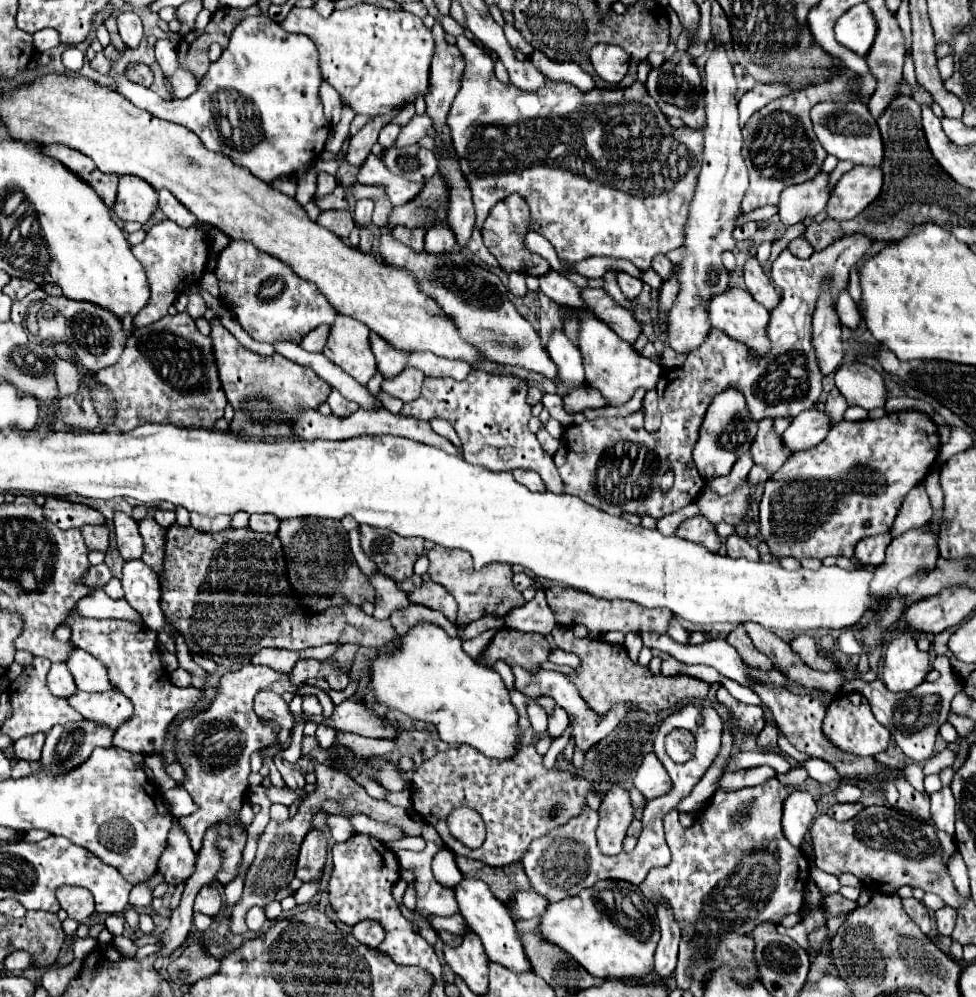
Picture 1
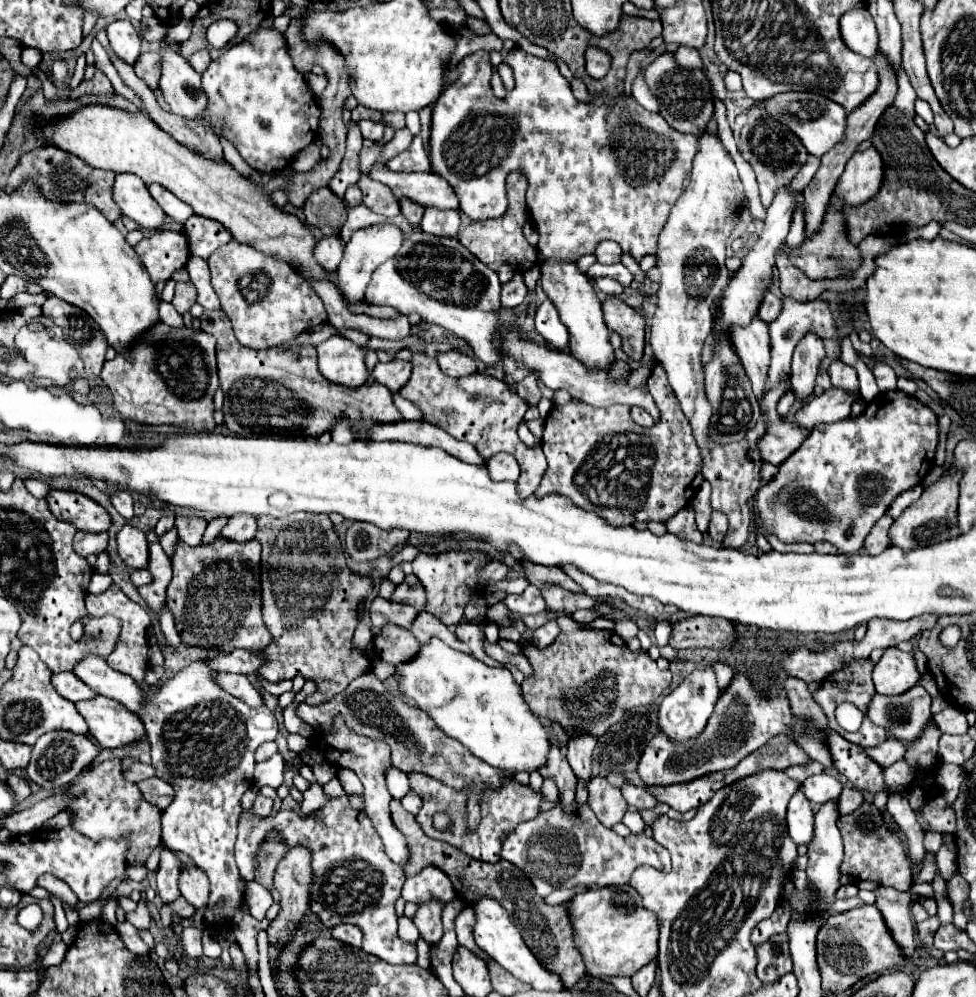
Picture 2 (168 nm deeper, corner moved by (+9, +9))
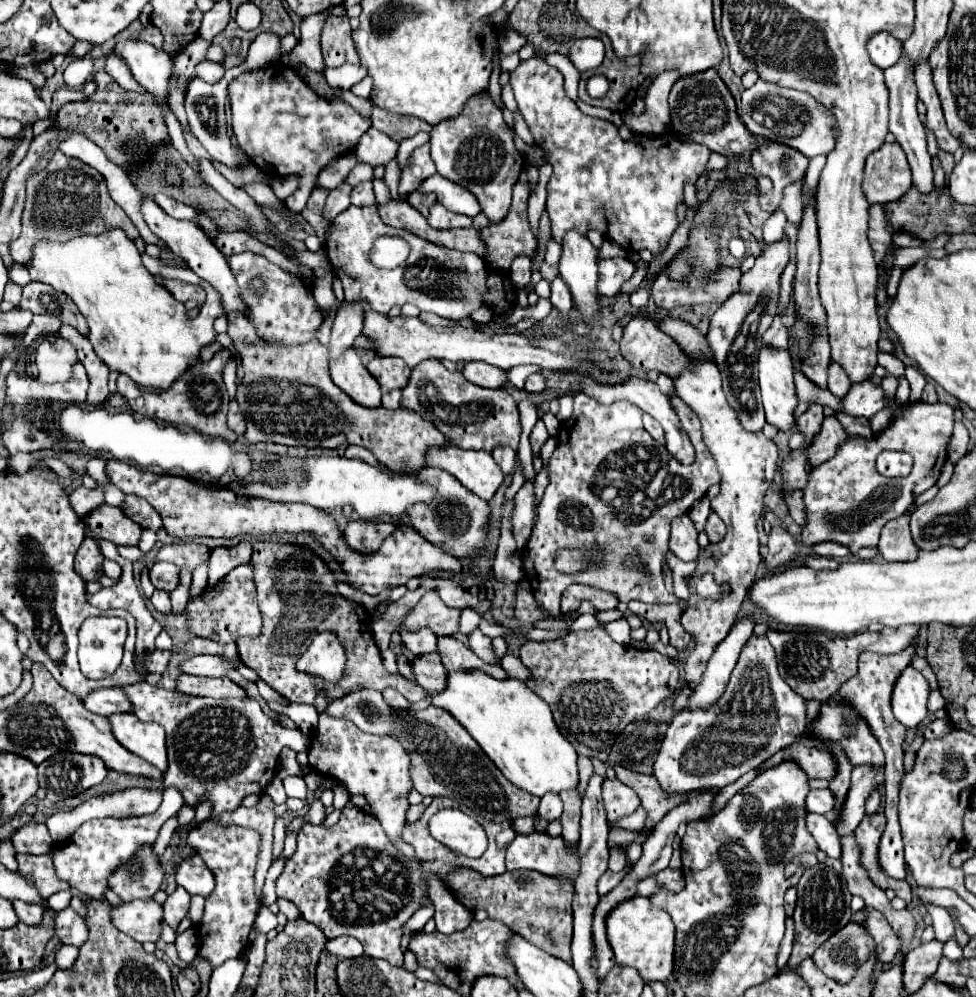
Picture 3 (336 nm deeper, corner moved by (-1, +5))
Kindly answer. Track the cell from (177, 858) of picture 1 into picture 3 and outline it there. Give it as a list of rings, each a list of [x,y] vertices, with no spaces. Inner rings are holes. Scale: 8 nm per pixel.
[[[176,887],[176,891],[172,895],[168,895],[168,899],[164,903],[164,921],[172,929],[176,929],[178,923],[186,917],[188,907],[190,907],[190,895],[184,893],[184,889]]]

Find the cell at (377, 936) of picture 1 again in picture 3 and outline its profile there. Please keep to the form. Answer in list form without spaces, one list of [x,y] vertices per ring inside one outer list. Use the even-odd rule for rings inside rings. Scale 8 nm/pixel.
[[[336,937],[336,939],[330,939],[326,943],[326,951],[338,955],[340,959],[352,959],[352,957],[360,957],[364,953],[360,941],[356,941],[354,937]]]

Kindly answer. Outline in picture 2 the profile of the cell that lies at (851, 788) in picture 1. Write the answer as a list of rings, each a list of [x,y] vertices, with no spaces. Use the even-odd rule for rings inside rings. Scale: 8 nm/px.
[[[820,773],[820,775],[814,775],[814,777],[808,777],[800,791],[804,793],[804,797],[812,803],[826,803],[826,801],[832,801],[836,797],[840,797],[842,793],[842,783],[830,775],[830,773]]]

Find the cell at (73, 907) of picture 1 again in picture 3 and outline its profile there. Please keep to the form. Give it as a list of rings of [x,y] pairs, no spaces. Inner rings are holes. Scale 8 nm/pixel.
[[[48,853],[46,855],[18,855],[16,859],[18,859],[18,871],[22,875],[32,873],[36,889],[44,899],[48,899],[56,891],[70,889],[70,885],[66,881],[60,881],[56,877],[54,867],[52,867],[52,857]]]

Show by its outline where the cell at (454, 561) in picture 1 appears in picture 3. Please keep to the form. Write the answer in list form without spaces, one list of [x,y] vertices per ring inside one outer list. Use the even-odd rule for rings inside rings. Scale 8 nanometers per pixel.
[[[430,589],[408,613],[402,625],[410,631],[428,627],[436,635],[454,635],[460,629],[460,611],[446,607],[444,601],[438,597],[438,591]]]

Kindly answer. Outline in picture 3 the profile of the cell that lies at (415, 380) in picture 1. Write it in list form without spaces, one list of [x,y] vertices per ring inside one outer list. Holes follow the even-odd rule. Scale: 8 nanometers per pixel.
[[[396,357],[372,359],[366,367],[380,383],[382,393],[388,393],[392,389],[404,389],[404,385],[408,385],[408,377],[412,373],[412,369],[408,369],[406,361],[396,359]]]

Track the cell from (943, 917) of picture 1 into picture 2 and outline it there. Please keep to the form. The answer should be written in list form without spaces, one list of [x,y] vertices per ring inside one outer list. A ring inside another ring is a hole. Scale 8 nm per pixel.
[[[928,917],[926,921],[918,923],[916,929],[918,929],[918,937],[920,937],[920,943],[924,947],[932,947],[932,939],[934,939],[934,933],[938,931],[940,923],[938,923],[938,917]]]

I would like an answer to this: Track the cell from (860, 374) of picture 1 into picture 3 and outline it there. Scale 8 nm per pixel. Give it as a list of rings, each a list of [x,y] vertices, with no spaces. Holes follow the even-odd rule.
[[[830,363],[830,367],[828,367],[828,389],[836,397],[844,397],[844,393],[848,393],[850,387],[852,387],[852,381],[848,381],[848,375],[844,373],[844,369],[840,369],[840,365],[836,365],[836,363]]]

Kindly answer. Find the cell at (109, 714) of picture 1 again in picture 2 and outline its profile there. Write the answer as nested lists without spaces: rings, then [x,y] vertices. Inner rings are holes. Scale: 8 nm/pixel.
[[[98,695],[90,701],[80,701],[76,705],[80,715],[86,719],[94,739],[108,749],[138,743],[146,737],[146,729],[138,717],[126,713],[122,705]]]

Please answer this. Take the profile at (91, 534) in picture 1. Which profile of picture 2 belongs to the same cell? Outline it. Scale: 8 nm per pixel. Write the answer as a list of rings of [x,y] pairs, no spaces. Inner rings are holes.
[[[76,531],[76,535],[74,535],[74,551],[80,557],[98,555],[98,553],[106,551],[106,547],[108,547],[108,533],[82,533],[82,531]]]

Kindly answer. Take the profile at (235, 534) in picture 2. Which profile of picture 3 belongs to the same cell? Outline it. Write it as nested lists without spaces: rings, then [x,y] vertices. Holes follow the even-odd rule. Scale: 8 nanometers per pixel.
[[[240,541],[232,547],[216,547],[210,555],[210,573],[208,573],[208,587],[214,587],[228,571],[236,565],[250,561],[252,557],[252,543]]]

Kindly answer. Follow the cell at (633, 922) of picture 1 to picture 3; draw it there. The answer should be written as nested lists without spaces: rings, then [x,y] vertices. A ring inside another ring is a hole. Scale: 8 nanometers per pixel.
[[[646,897],[622,901],[606,917],[606,935],[620,967],[634,967],[640,977],[650,981],[666,981],[674,969],[674,923],[666,911],[650,905]]]

